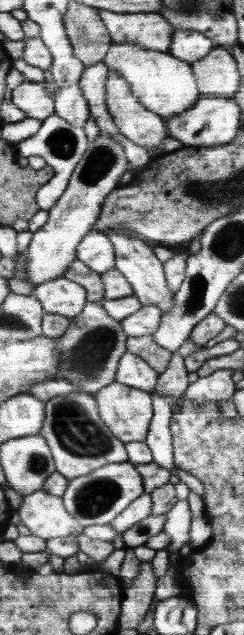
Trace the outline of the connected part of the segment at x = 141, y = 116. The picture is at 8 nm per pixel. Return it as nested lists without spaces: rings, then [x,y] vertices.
[[[110,71],[109,75],[107,75],[105,83],[105,104],[107,112],[111,115],[117,130],[125,138],[132,140],[137,146],[161,147],[161,143],[164,142],[165,138],[169,137],[165,118],[149,110],[132,93],[130,83],[126,79],[121,78],[121,75],[115,74],[114,71]]]

